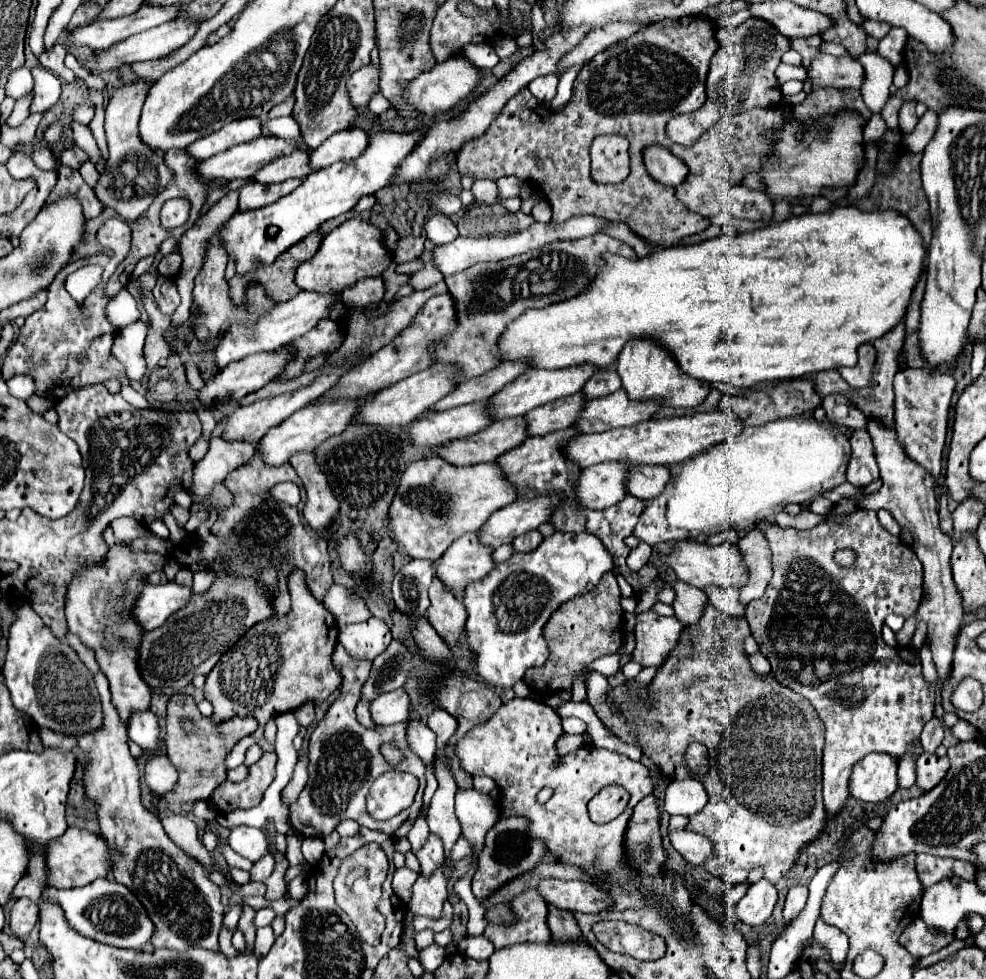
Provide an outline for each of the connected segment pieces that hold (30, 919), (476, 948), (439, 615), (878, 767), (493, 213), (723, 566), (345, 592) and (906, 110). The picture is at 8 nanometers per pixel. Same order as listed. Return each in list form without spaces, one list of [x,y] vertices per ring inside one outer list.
[[[22,898],[22,900],[16,900],[12,910],[10,910],[10,930],[14,936],[18,938],[24,938],[32,932],[34,924],[38,922],[38,916],[40,916],[40,908],[36,902],[28,900],[28,898]]]
[[[484,935],[465,936],[460,945],[458,945],[458,950],[462,952],[462,954],[463,945],[466,956],[478,961],[488,960],[495,950],[492,942],[486,939]]]
[[[434,578],[434,584],[430,586],[430,610],[428,610],[428,620],[434,626],[434,630],[442,636],[442,640],[448,646],[456,646],[460,642],[460,636],[464,634],[464,624],[466,624],[466,608],[460,600],[446,590],[446,586]]]
[[[868,754],[858,760],[852,768],[850,776],[850,796],[862,802],[884,802],[890,798],[898,784],[896,784],[896,768],[890,756],[882,754]]]
[[[486,206],[486,208],[468,208],[458,218],[460,236],[510,236],[518,230],[528,228],[534,222],[532,216],[522,212],[508,212],[502,206]]]
[[[680,540],[680,542],[676,542],[674,550],[666,556],[664,564],[670,566],[682,582],[692,584],[696,588],[704,588],[708,584],[718,584],[718,586],[726,586],[726,588],[730,588],[730,586],[742,588],[748,578],[738,546],[732,546],[730,542],[718,544],[718,546],[708,546],[708,544],[700,544],[694,540]]]
[[[334,584],[322,602],[326,604],[326,608],[330,608],[330,612],[334,612],[334,618],[339,627],[362,622],[368,620],[368,616],[372,616],[364,600],[354,600],[354,596],[350,596],[350,590],[340,584]]]
[[[908,100],[902,104],[902,110],[900,110],[900,128],[902,128],[902,136],[910,134],[918,122],[916,114],[914,114],[914,106],[916,102],[914,100]]]

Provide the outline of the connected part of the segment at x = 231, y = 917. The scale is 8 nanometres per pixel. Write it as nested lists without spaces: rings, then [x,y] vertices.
[[[234,904],[234,906],[230,906],[223,919],[223,927],[234,931],[238,925],[238,921],[240,920],[242,910],[244,910],[242,904]]]

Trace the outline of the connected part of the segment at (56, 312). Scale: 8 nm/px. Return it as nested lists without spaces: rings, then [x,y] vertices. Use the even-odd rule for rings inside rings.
[[[110,218],[98,230],[98,242],[106,248],[112,248],[114,256],[112,258],[108,256],[82,258],[62,268],[62,272],[58,272],[54,284],[48,288],[48,302],[26,318],[16,342],[10,346],[6,360],[2,364],[4,380],[10,380],[12,374],[30,374],[36,384],[36,392],[34,392],[36,396],[48,398],[48,400],[60,400],[68,394],[68,390],[78,390],[78,388],[102,384],[110,378],[126,376],[126,368],[118,364],[120,362],[112,354],[116,328],[106,318],[106,304],[112,300],[112,296],[106,294],[104,286],[130,250],[130,226],[120,218]],[[86,264],[102,266],[104,276],[102,276],[102,282],[96,286],[96,290],[82,302],[84,308],[80,308],[78,302],[66,292],[64,282],[68,274],[76,272],[78,268]],[[104,368],[110,368],[110,372],[102,372]]]

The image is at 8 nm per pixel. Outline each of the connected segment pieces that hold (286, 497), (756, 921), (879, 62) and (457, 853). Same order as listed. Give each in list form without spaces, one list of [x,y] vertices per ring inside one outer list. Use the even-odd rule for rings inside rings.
[[[282,482],[276,488],[272,488],[272,496],[276,500],[282,500],[282,502],[290,504],[290,506],[296,506],[300,502],[300,490],[292,482]]]
[[[760,880],[750,884],[742,900],[732,908],[732,918],[746,924],[746,926],[760,926],[764,924],[778,900],[776,888],[768,880]]]
[[[866,52],[866,56],[860,56],[858,62],[862,62],[864,74],[866,74],[864,84],[860,88],[862,100],[864,100],[864,104],[868,106],[870,112],[880,114],[882,108],[884,108],[884,104],[890,98],[888,88],[892,86],[894,68],[892,68],[892,64],[888,60],[884,60],[882,56],[878,56],[876,52],[874,54]]]
[[[460,836],[454,846],[454,852],[452,852],[452,862],[458,862],[460,858],[470,856],[470,854],[474,854],[474,844],[470,844],[464,836]]]

